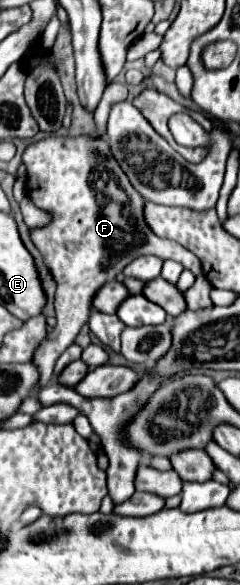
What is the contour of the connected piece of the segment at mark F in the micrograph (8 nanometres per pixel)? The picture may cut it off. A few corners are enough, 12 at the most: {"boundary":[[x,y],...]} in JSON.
{"boundary":[[107,134],[25,148],[31,230],[57,282],[57,326],[33,356],[51,380],[97,290],[153,254],[155,236]]}

